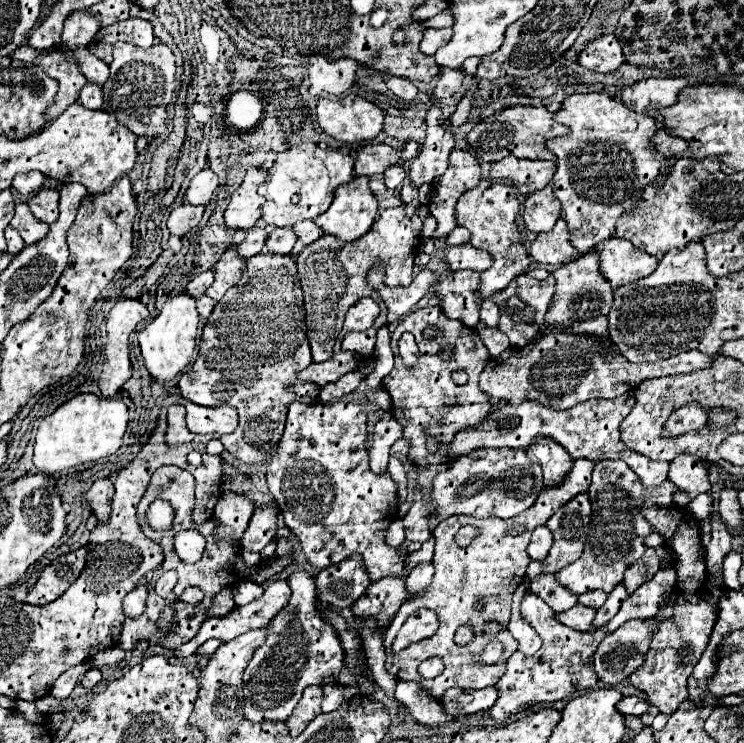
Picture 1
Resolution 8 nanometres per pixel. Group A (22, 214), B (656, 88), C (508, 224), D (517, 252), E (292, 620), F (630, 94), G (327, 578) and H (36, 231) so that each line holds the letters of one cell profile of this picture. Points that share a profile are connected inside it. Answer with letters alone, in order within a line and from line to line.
A H
B F
C D
E
G

